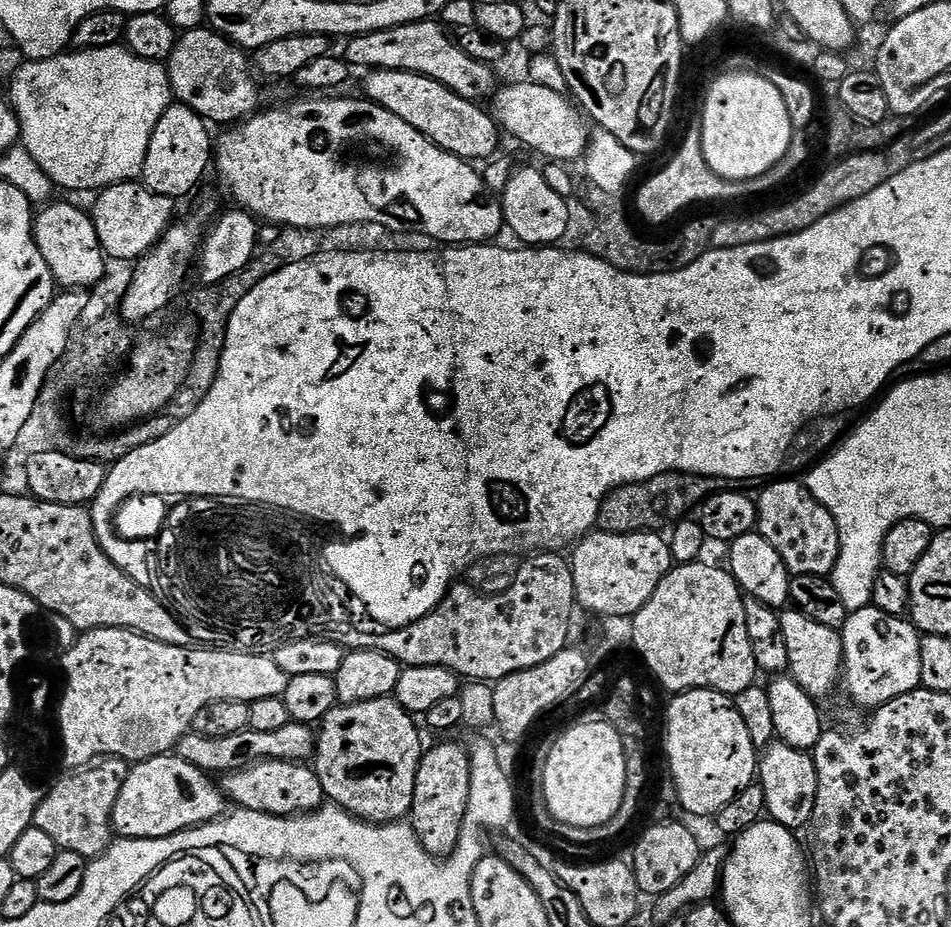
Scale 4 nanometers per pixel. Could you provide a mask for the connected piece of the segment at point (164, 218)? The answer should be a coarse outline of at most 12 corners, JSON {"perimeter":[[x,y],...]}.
{"perimeter":[[128,180],[90,207],[109,261],[139,261],[174,220],[173,197]]}

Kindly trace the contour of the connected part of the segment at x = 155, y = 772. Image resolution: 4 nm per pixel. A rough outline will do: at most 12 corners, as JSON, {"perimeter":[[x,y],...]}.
{"perimeter":[[179,754],[133,763],[114,802],[125,840],[225,815],[207,772]]}

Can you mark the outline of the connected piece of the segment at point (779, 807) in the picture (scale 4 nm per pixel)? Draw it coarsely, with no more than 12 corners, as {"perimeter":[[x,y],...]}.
{"perimeter":[[779,742],[758,760],[771,819],[811,821],[818,774],[811,752]]}

